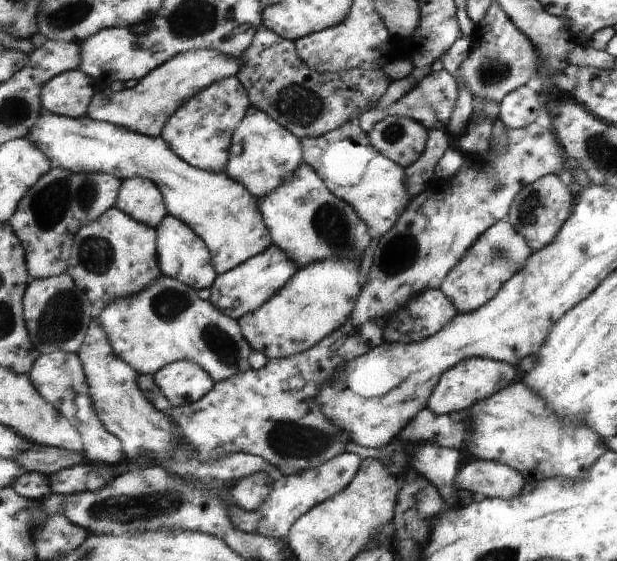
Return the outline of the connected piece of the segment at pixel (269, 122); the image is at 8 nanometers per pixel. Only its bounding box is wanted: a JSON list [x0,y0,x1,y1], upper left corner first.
[225,106,304,198]

